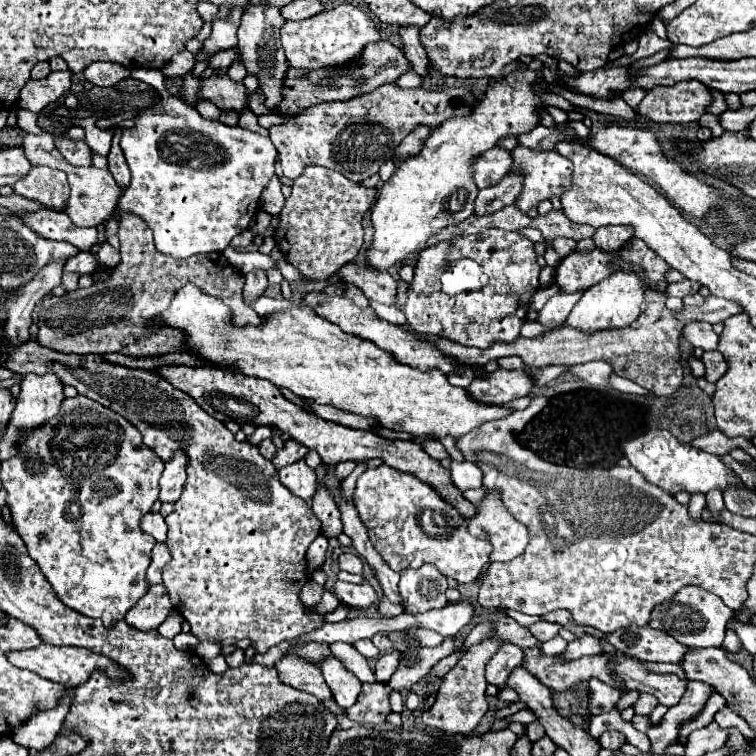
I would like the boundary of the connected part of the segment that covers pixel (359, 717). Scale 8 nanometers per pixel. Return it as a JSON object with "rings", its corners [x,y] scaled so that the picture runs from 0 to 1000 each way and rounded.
{"rings":[[[503,902],[479,905],[471,931],[458,939],[460,950],[476,958],[508,958],[516,942],[516,929],[513,929],[516,915],[519,910],[513,905],[503,905]]]}

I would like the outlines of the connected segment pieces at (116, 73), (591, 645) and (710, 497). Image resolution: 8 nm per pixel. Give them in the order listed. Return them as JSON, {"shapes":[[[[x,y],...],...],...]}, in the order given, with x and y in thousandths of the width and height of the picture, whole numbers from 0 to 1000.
{"shapes":[[[[124,82],[111,93],[111,101],[127,114],[151,114],[161,103],[169,103],[172,93],[151,82]]],[[[772,839],[770,844],[762,844],[759,849],[751,852],[749,857],[749,870],[770,870],[770,868],[786,868],[786,865],[794,865],[796,862],[796,854],[794,854],[794,847],[788,841],[778,841]]],[[[939,648],[939,653],[934,653],[934,669],[939,672],[942,680],[952,677],[958,672],[958,661],[955,661],[955,648]]]]}

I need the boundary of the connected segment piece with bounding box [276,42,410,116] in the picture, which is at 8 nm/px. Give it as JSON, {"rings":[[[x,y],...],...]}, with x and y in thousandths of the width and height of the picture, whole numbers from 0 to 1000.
{"rings":[[[489,56],[489,61],[481,61],[479,77],[474,77],[474,87],[463,87],[463,93],[389,93],[384,87],[378,95],[378,124],[365,140],[368,151],[389,153],[415,138],[463,132],[479,122],[492,122],[505,111],[524,108],[526,101],[540,95],[540,87],[542,85],[534,71],[519,63],[516,56]]]}

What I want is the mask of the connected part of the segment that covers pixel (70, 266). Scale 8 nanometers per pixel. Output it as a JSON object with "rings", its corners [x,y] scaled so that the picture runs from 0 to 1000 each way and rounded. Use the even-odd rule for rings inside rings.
{"rings":[[[114,331],[114,333],[103,333],[98,341],[93,341],[85,352],[87,360],[103,360],[103,362],[122,362],[130,354],[130,341]]]}

